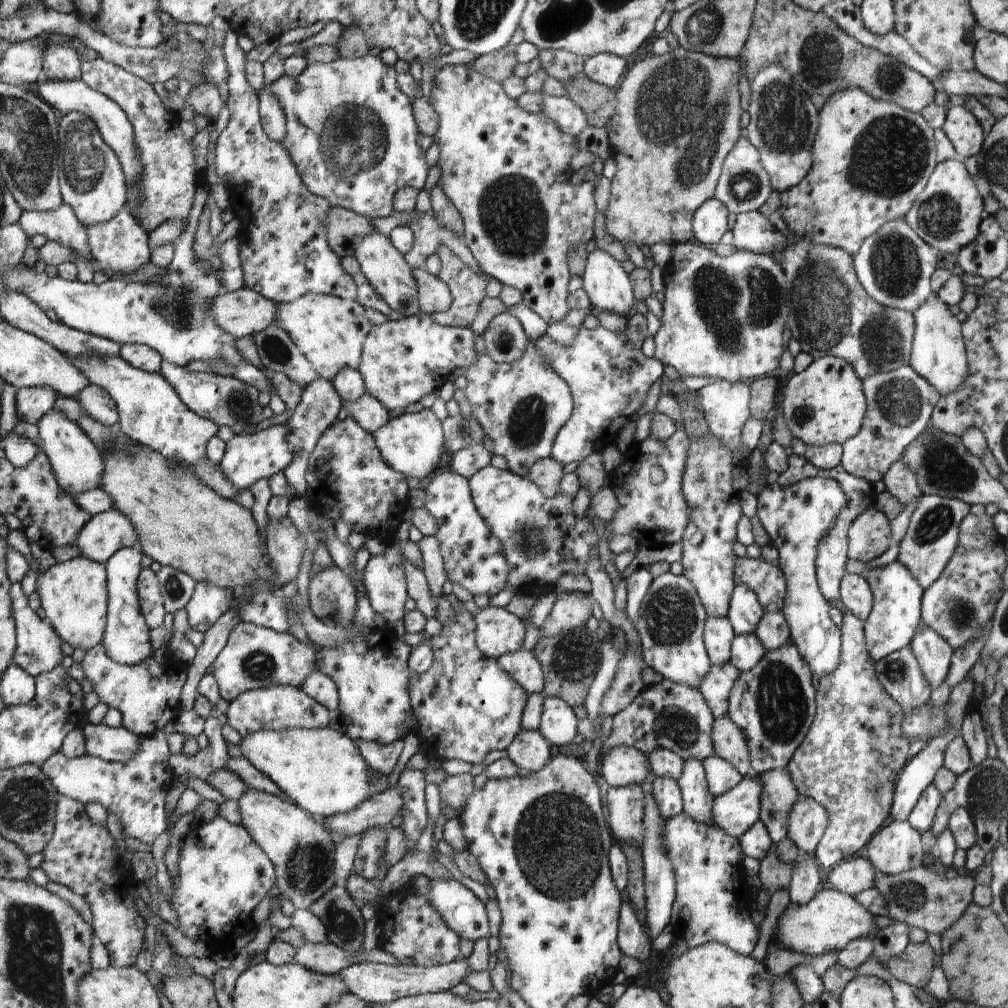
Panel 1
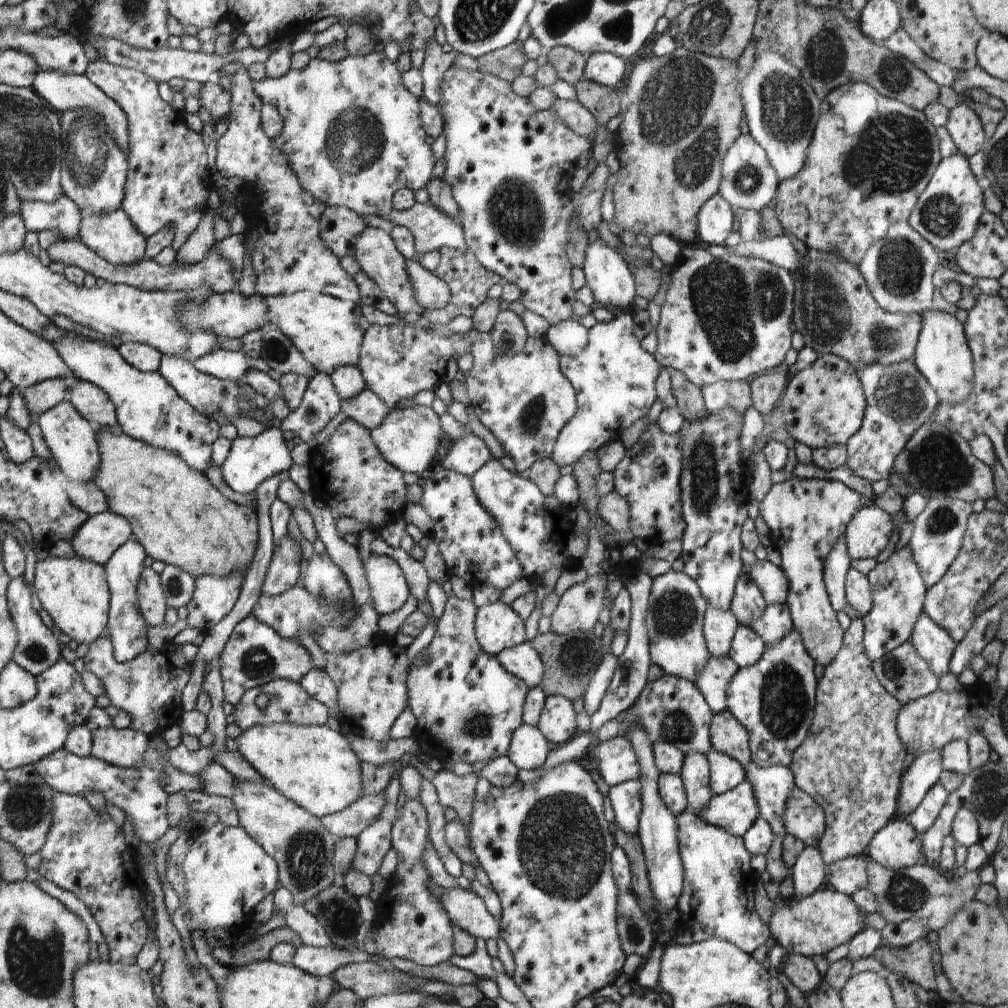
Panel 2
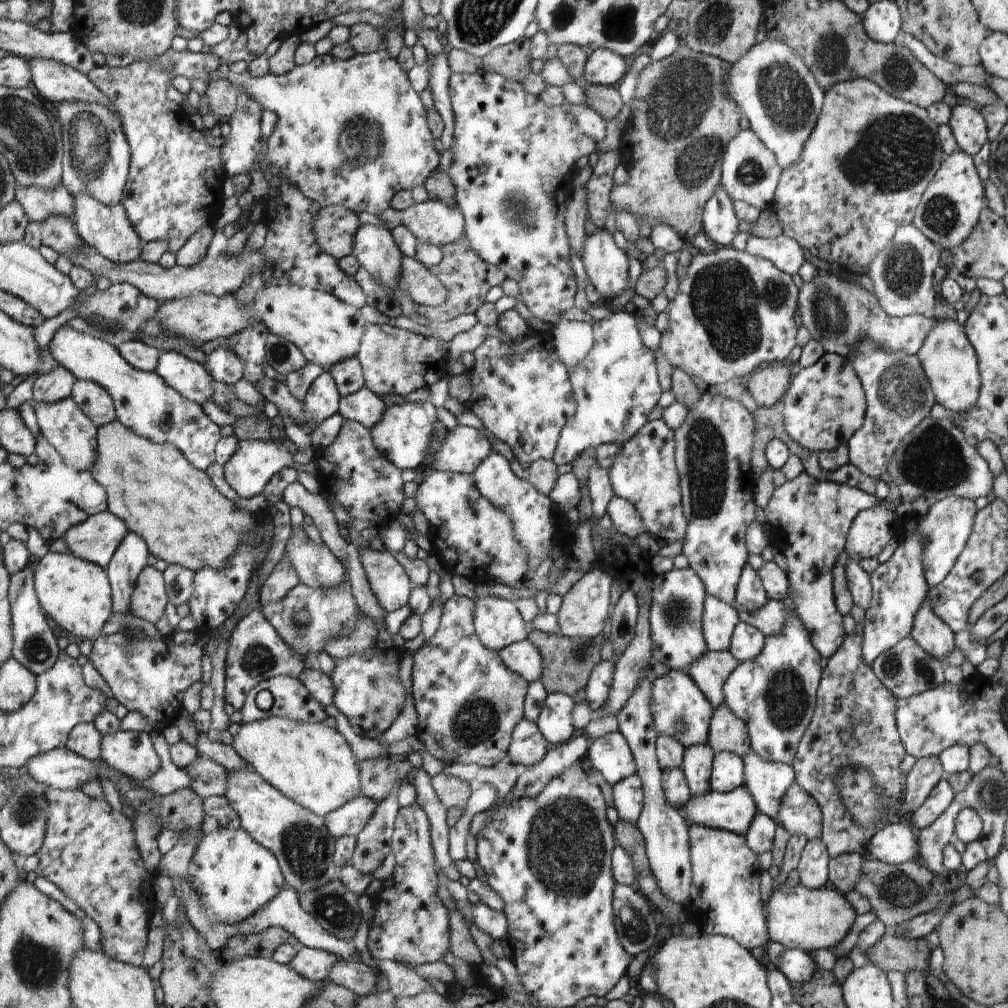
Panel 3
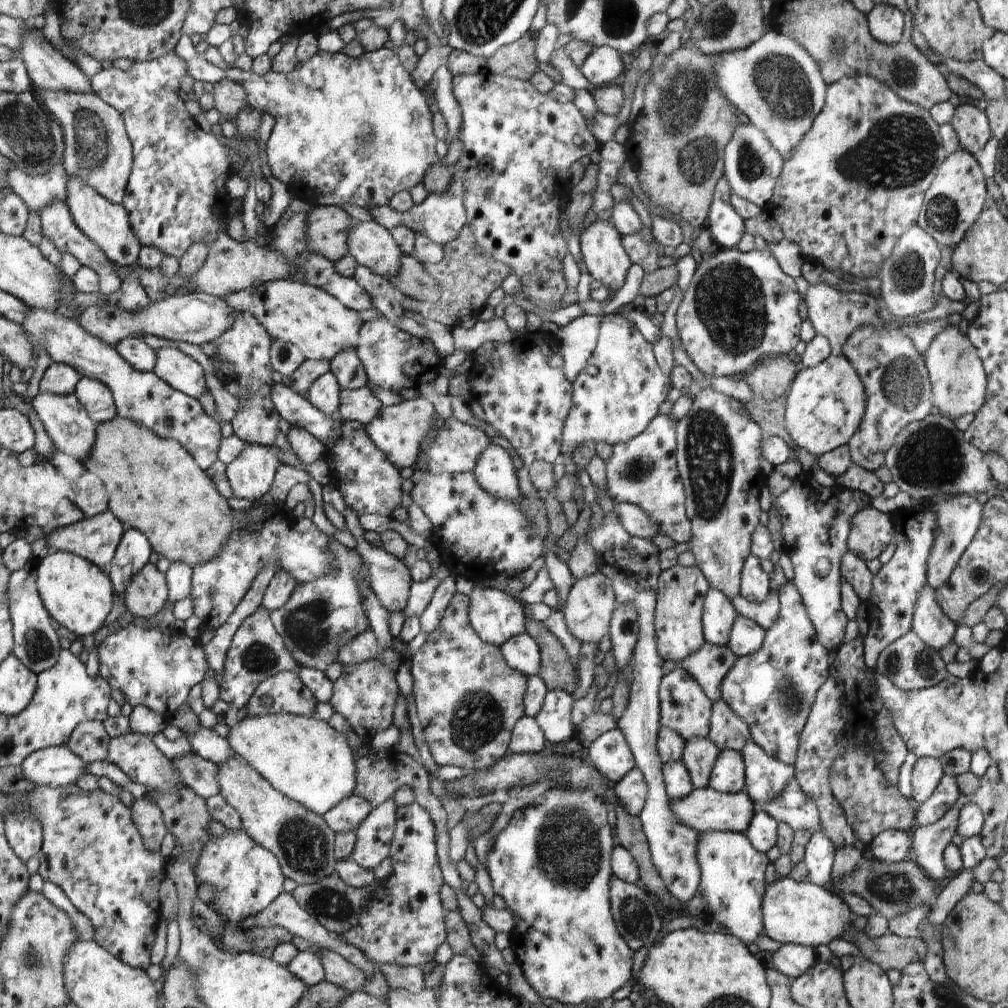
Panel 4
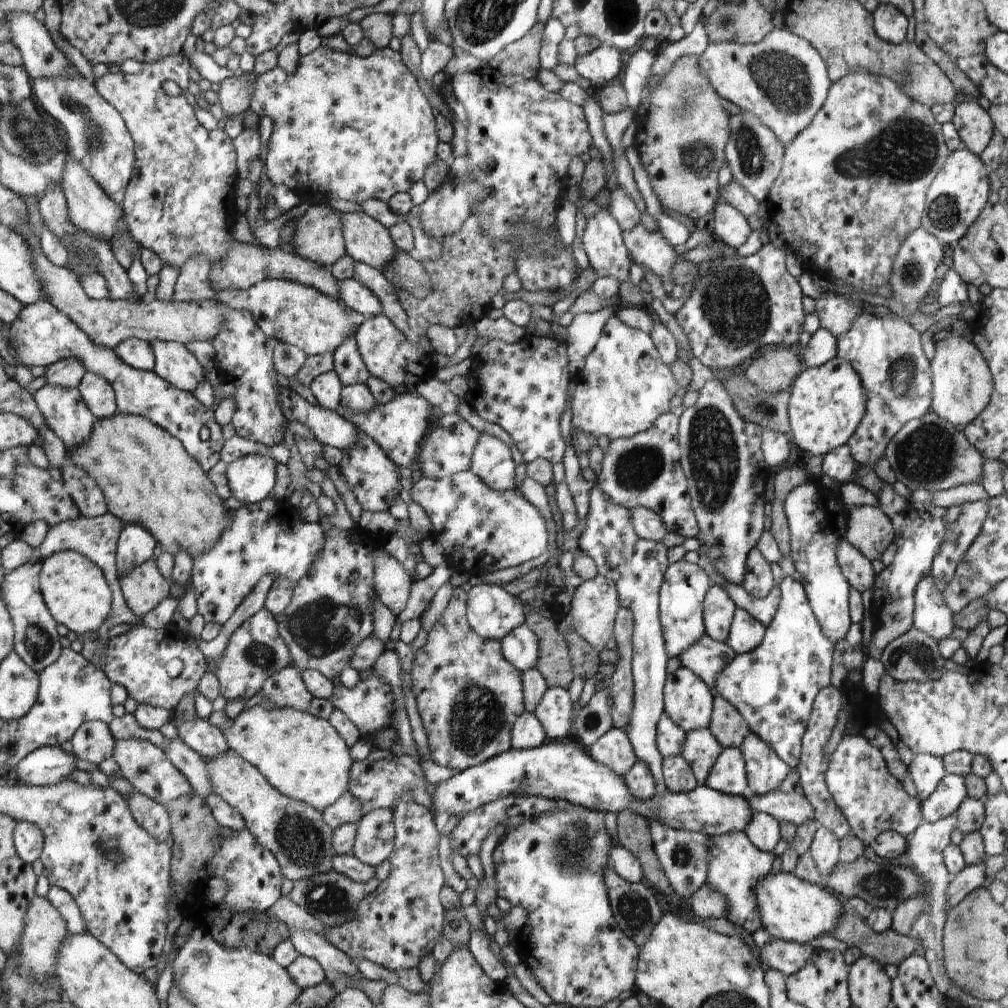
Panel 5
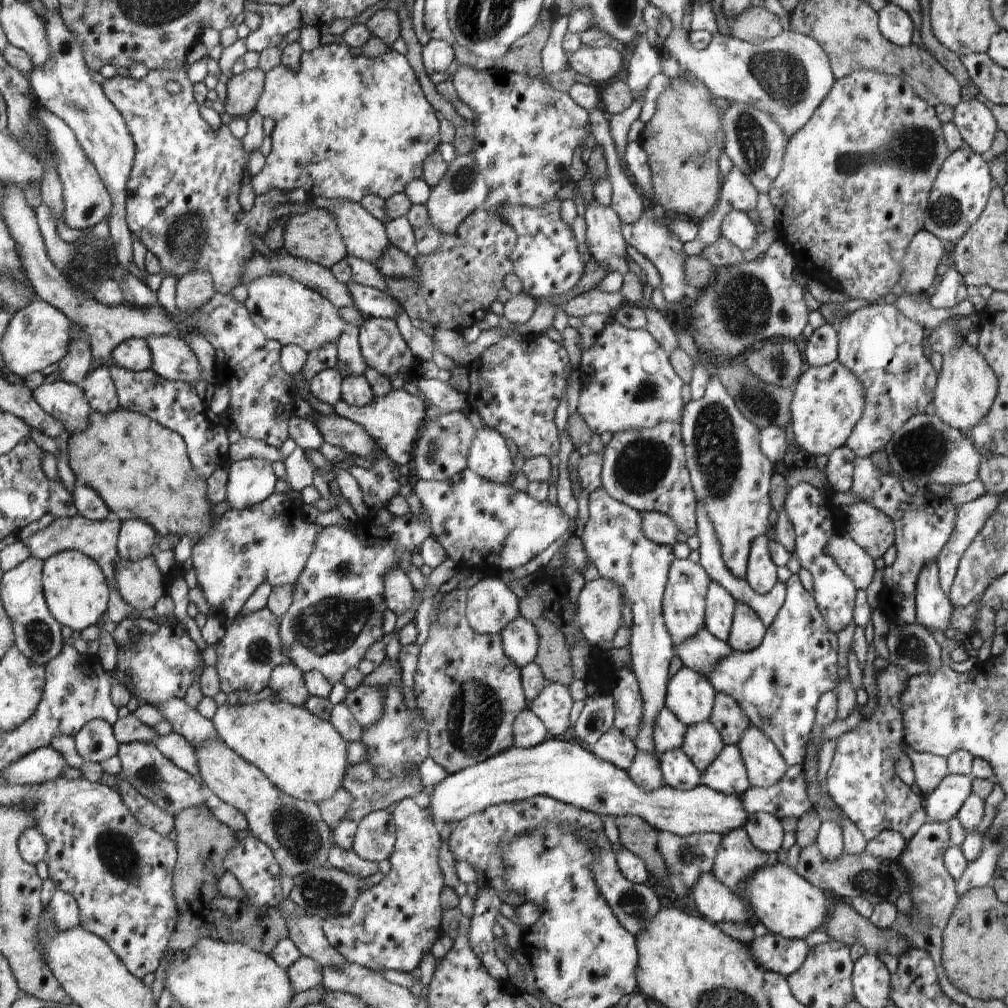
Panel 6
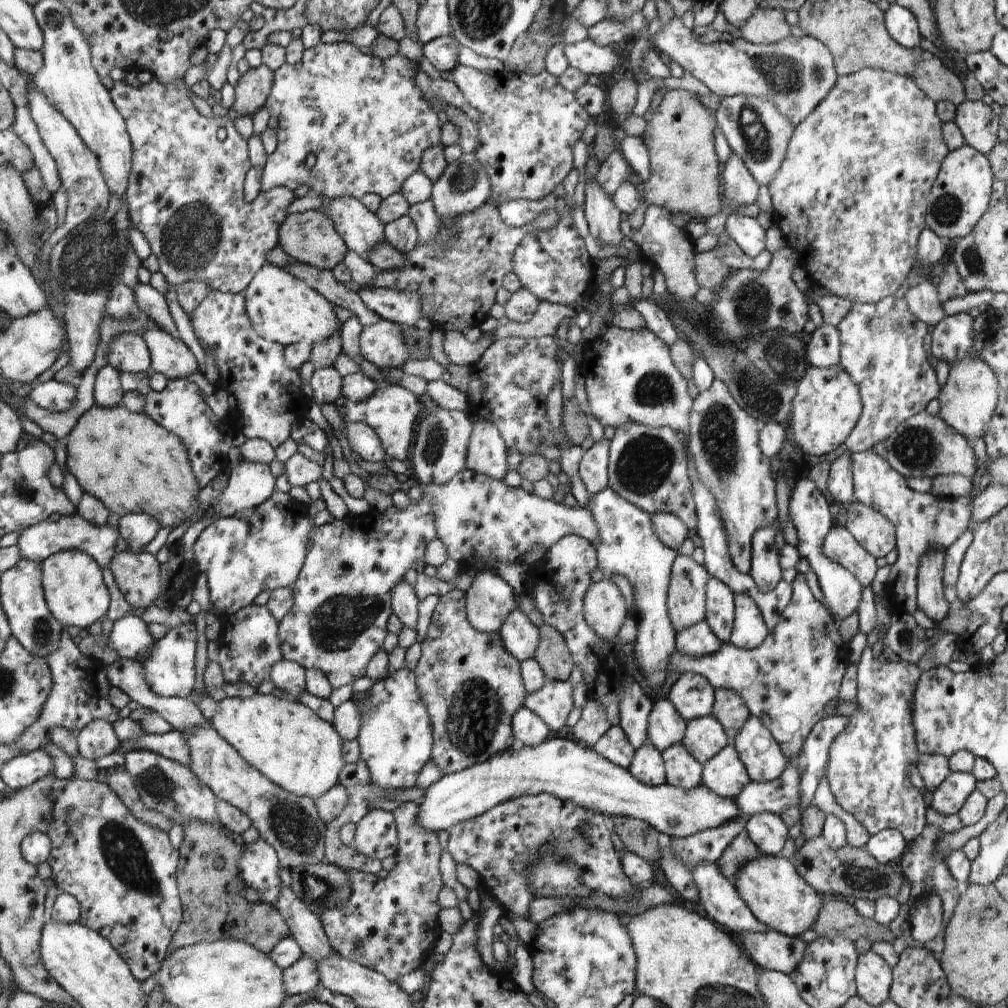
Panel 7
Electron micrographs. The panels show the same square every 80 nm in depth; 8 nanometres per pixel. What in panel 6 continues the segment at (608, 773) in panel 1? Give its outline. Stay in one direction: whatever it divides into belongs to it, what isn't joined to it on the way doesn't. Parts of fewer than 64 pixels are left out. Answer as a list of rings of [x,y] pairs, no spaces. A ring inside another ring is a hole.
[[[614,726],[602,734],[592,746],[589,746],[589,750],[598,758],[627,772],[634,764],[635,757],[638,756],[635,742]]]

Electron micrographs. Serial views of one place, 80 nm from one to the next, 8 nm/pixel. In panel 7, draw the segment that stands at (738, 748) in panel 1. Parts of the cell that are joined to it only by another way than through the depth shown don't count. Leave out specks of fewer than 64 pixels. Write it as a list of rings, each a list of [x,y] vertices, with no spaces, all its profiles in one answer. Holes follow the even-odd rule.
[[[715,689],[715,706],[712,716],[723,726],[731,742],[751,714],[746,703],[733,690]]]

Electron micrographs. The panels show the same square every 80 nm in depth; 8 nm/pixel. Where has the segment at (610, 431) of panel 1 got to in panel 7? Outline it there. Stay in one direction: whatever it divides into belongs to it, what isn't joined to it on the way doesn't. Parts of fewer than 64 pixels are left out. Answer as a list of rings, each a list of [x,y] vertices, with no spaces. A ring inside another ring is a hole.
[[[606,326],[604,330],[597,337],[591,341],[587,341],[582,345],[583,360],[577,366],[576,372],[582,375],[585,380],[586,386],[586,396],[588,399],[588,404],[590,408],[590,414],[598,419],[602,428],[606,426],[612,426],[612,428],[617,429],[622,426],[625,421],[635,422],[639,425],[648,425],[650,427],[672,427],[675,431],[680,431],[687,436],[689,429],[689,416],[691,412],[691,406],[693,403],[693,398],[688,392],[688,381],[678,372],[676,366],[674,366],[673,360],[671,359],[669,346],[666,346],[658,336],[656,336],[652,331],[649,331],[646,327],[643,329],[638,329],[631,331],[628,329],[621,329],[617,326]]]

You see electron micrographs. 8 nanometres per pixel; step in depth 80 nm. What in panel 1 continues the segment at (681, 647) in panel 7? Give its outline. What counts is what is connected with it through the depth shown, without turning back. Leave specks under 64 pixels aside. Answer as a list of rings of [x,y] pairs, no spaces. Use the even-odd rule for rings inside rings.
[[[732,663],[726,665],[714,666],[707,674],[704,682],[699,686],[707,705],[711,707],[711,713],[714,718],[722,718],[727,714],[731,690],[735,682],[740,677],[739,671]]]

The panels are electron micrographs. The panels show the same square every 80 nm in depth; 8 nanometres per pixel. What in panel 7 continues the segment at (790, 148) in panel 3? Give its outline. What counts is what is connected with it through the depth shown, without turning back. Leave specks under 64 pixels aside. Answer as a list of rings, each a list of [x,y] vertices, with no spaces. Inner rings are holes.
[[[674,17],[663,30],[659,30],[654,37],[650,38],[650,44],[667,61],[678,62],[686,72],[690,72],[689,74],[706,84],[720,99],[736,95],[768,99],[789,118],[794,128],[818,106],[819,102],[822,102],[840,76],[829,48],[819,39],[803,33],[790,34],[782,41],[772,44],[751,43],[739,35],[732,42],[716,41],[707,45],[702,44],[698,39],[692,29],[684,27],[681,18]]]

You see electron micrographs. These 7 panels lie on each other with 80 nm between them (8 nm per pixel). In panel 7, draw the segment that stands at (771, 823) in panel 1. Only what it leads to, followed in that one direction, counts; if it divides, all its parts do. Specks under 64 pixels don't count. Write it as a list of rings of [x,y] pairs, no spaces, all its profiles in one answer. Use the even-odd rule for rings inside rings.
[[[750,716],[731,743],[747,767],[751,781],[776,781],[786,772],[789,760],[774,735],[759,718]]]

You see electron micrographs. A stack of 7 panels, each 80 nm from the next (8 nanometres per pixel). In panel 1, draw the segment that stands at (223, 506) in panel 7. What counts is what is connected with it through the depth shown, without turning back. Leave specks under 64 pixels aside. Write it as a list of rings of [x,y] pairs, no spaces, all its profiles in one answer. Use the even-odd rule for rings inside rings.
[[[286,424],[269,426],[248,435],[234,435],[225,442],[226,448],[218,465],[238,490],[247,489],[260,479],[270,479],[276,473],[283,472],[294,460],[296,443],[294,434]]]

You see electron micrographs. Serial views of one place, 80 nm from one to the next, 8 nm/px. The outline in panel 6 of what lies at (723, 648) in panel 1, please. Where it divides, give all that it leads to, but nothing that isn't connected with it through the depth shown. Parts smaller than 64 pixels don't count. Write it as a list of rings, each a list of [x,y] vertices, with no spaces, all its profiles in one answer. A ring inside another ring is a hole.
[[[711,581],[707,589],[705,627],[717,639],[728,642],[734,624],[736,598],[723,586]]]

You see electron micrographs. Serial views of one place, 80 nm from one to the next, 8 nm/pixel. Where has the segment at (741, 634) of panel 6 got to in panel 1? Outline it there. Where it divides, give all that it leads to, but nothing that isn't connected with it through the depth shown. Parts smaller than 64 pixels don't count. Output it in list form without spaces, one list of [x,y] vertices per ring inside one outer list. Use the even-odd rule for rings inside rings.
[[[755,633],[735,636],[731,645],[731,660],[739,671],[746,672],[755,668],[763,660],[767,650]]]

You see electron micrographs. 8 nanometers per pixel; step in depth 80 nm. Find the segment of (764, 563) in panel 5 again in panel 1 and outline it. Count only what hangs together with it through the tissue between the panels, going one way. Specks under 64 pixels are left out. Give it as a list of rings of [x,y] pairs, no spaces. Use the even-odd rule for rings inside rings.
[[[744,584],[735,586],[731,594],[730,612],[727,614],[735,629],[735,636],[754,633],[764,613],[753,590]]]

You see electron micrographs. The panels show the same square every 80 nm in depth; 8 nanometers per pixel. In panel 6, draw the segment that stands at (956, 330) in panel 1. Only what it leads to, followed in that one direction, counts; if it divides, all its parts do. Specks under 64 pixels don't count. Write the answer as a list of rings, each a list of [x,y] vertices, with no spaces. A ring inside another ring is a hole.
[[[965,340],[951,353],[941,356],[941,367],[937,373],[937,383],[933,398],[935,415],[962,433],[976,426],[988,414],[995,401],[998,379],[980,351]]]

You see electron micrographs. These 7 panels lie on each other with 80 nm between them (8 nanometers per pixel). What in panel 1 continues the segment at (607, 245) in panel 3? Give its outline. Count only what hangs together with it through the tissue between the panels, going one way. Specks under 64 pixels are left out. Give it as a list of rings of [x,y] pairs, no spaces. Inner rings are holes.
[[[596,248],[587,255],[583,272],[583,288],[588,294],[594,311],[606,311],[626,316],[632,310],[631,280],[622,270],[620,262],[608,253]]]

